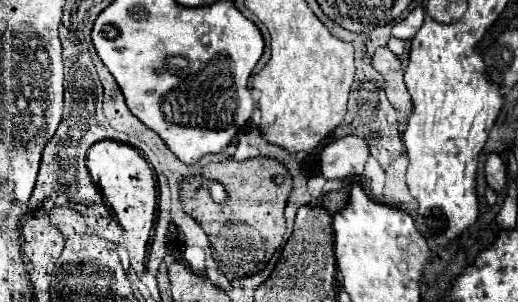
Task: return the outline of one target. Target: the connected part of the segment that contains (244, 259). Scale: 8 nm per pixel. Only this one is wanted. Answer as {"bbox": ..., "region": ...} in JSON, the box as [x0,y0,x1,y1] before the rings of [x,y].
{"bbox":[182,157,292,281],"region":[[[254,157],[242,163],[222,161],[214,167],[218,167],[218,183],[224,187],[230,185],[228,201],[224,205],[216,205],[210,191],[200,187],[198,191],[182,193],[184,209],[206,231],[212,245],[212,257],[230,281],[234,277],[256,275],[268,265],[274,251],[282,245],[286,233],[284,207],[292,193],[290,171],[286,171],[280,161],[270,157]]]}

